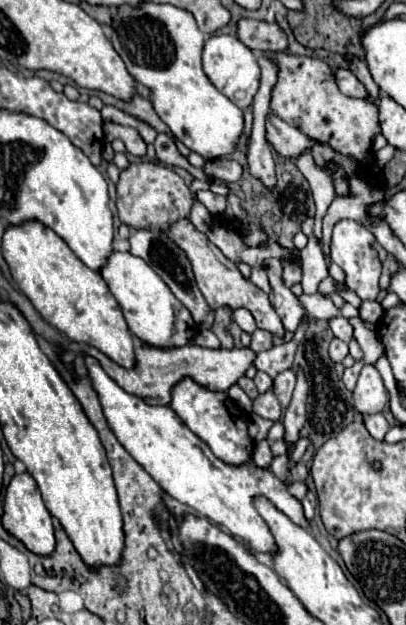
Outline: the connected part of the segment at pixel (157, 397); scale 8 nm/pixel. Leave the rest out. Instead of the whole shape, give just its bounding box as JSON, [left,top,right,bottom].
[61,344,255,406]

